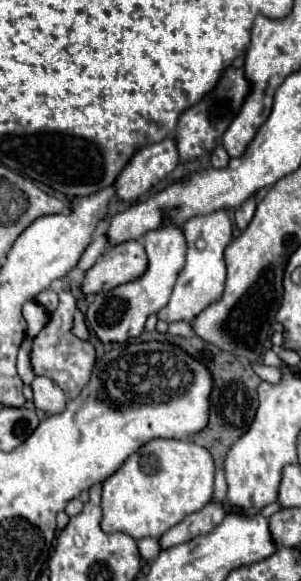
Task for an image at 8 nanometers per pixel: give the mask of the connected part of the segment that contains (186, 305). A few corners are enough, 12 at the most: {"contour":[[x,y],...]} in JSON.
{"contour":[[226,211],[184,223],[186,265],[166,323],[192,323],[218,301],[226,281],[232,241]]}

